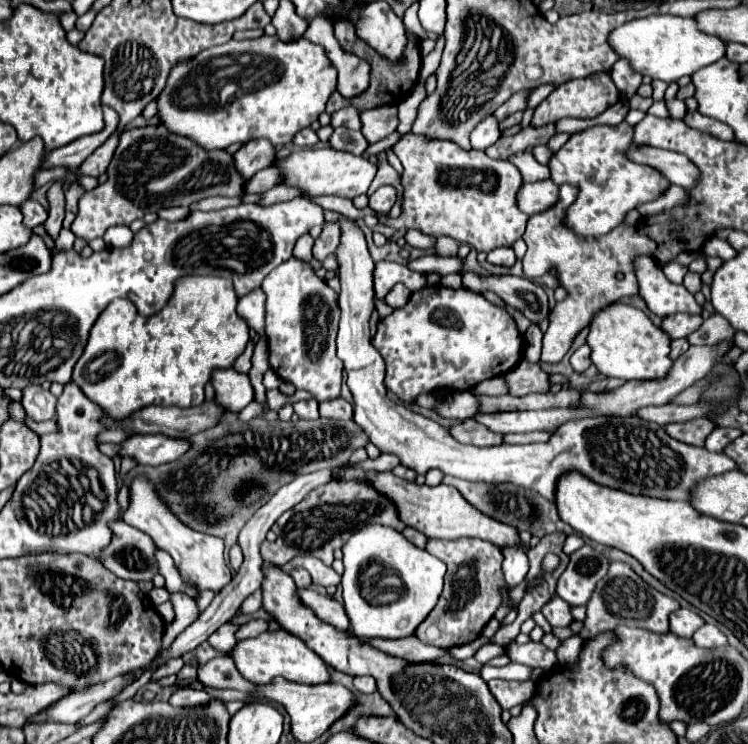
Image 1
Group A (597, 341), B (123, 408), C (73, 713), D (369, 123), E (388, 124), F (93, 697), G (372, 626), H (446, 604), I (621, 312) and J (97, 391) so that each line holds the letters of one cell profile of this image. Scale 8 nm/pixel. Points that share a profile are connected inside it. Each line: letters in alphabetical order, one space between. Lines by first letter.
A I
B J
C F
D E
G
H

